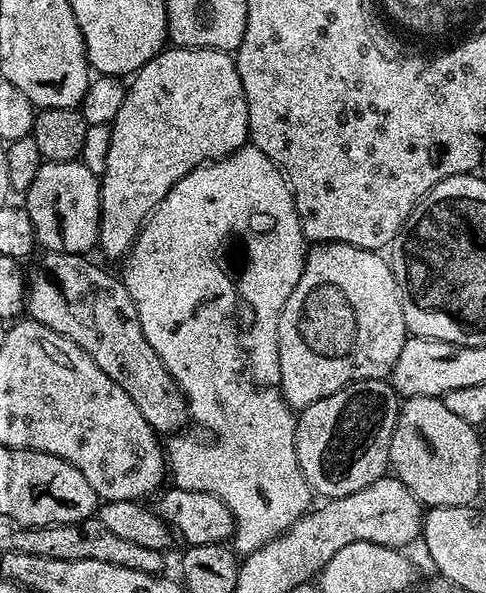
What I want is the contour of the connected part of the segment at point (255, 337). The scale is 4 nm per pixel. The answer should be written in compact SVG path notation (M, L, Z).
M246 145L239 148L235 153L227 157L217 159L213 163L205 163L189 171L187 177L183 177L159 201L159 205L149 214L141 232L129 254L123 260L125 268L119 271L119 278L125 284L127 293L131 293L131 301L135 301L135 309L139 309L139 325L143 325L143 337L151 341L151 349L159 355L159 361L175 377L179 389L185 394L189 402L189 414L194 424L198 423L205 432L202 435L189 435L190 433L178 433L168 440L167 443L167 471L171 476L172 486L179 489L191 489L199 493L211 493L231 509L235 530L232 542L236 550L242 556L250 555L258 551L264 543L270 543L278 535L288 531L297 519L310 510L309 495L311 488L305 475L301 472L301 466L295 453L295 429L297 420L294 408L290 407L281 397L281 378L279 377L279 341L277 330L279 329L279 317L287 297L295 289L295 285L303 282L305 275L305 256L307 254L307 240L301 222L295 209L293 194L289 188L289 182L285 180L281 169L259 148Z

